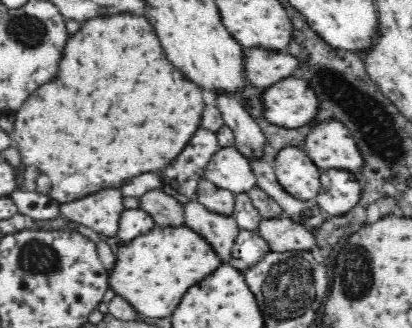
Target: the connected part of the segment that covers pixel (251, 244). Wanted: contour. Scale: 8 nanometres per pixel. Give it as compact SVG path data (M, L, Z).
M241 230L240 236L236 239L234 252L230 266L244 272L255 267L267 254L273 252L269 242L254 232Z

